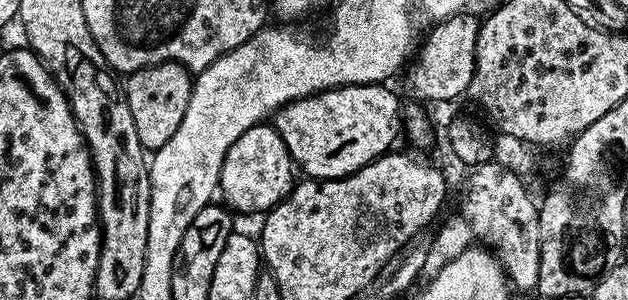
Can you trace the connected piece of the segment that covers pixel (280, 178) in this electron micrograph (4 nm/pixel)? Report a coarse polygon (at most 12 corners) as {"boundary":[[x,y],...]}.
{"boundary":[[272,124],[225,156],[219,193],[265,215],[292,193],[293,156]]}

